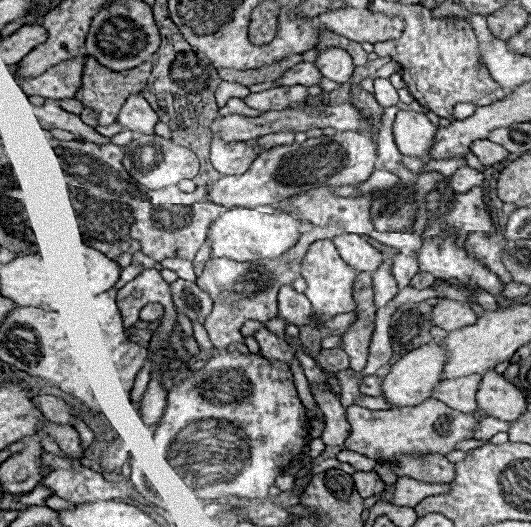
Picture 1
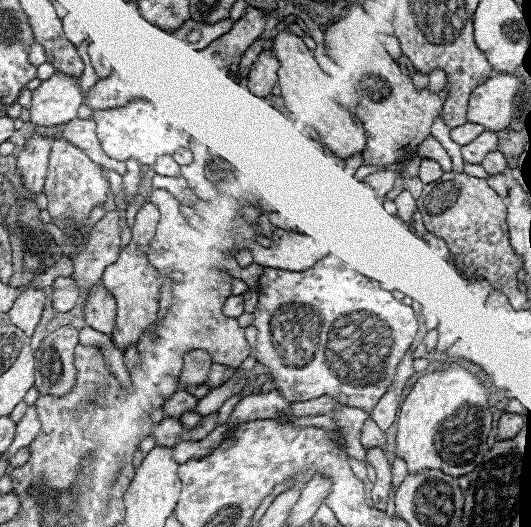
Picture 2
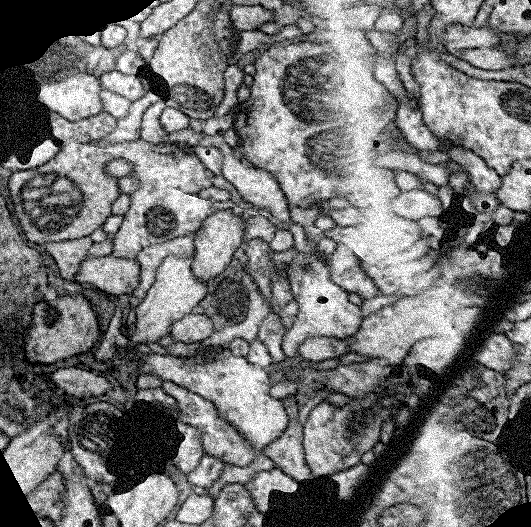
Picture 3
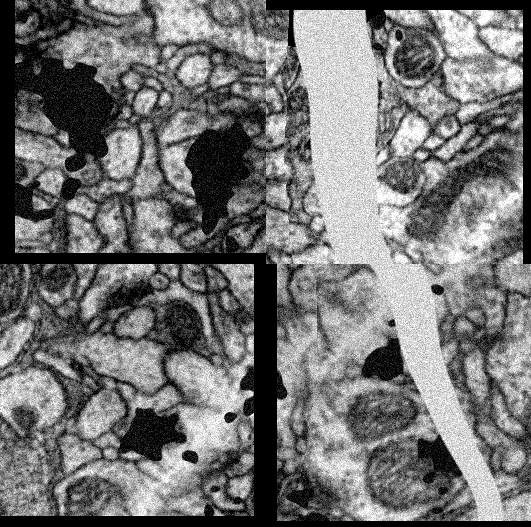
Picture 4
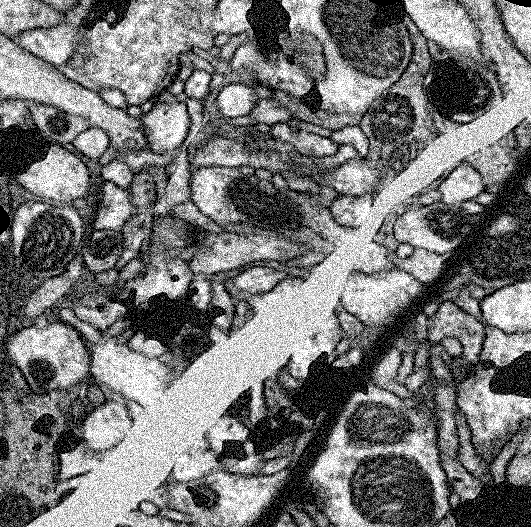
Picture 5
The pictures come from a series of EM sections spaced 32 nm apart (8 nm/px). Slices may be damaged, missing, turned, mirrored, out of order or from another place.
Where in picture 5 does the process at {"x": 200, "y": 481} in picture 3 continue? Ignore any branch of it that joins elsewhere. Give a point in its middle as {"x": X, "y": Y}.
{"x": 117, "y": 172}

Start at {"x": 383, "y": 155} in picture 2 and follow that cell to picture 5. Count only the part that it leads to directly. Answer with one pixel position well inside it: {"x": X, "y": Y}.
{"x": 222, "y": 501}

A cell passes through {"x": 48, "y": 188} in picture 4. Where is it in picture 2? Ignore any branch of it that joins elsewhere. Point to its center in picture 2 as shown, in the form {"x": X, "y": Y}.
{"x": 76, "y": 29}

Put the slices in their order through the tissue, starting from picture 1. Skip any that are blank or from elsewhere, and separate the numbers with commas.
1, 5, 4, 3, 2

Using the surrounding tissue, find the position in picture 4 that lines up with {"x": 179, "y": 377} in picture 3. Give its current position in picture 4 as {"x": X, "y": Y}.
{"x": 92, "y": 293}

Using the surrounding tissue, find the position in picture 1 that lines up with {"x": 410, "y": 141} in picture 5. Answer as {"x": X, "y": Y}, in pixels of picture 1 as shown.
{"x": 172, "y": 92}

